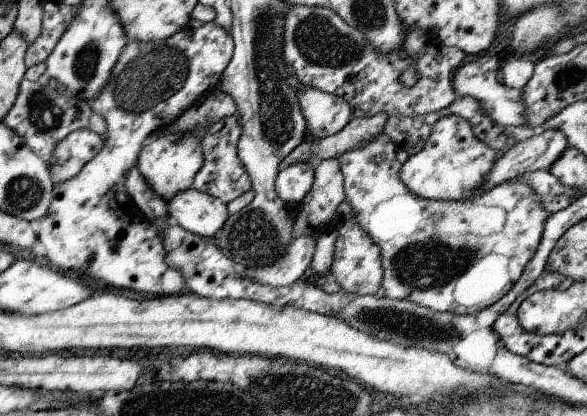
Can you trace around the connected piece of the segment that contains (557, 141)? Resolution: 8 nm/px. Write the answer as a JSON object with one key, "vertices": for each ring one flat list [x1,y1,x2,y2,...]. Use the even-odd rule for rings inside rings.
{"vertices":[[545,130,541,134,537,132,535,136,529,136,525,142,517,142,515,146,511,146,505,152,505,156,495,162,481,190,489,192,497,184,511,182,531,170,549,172,549,168,553,168,553,162,561,158,567,148,569,144,559,130]]}

